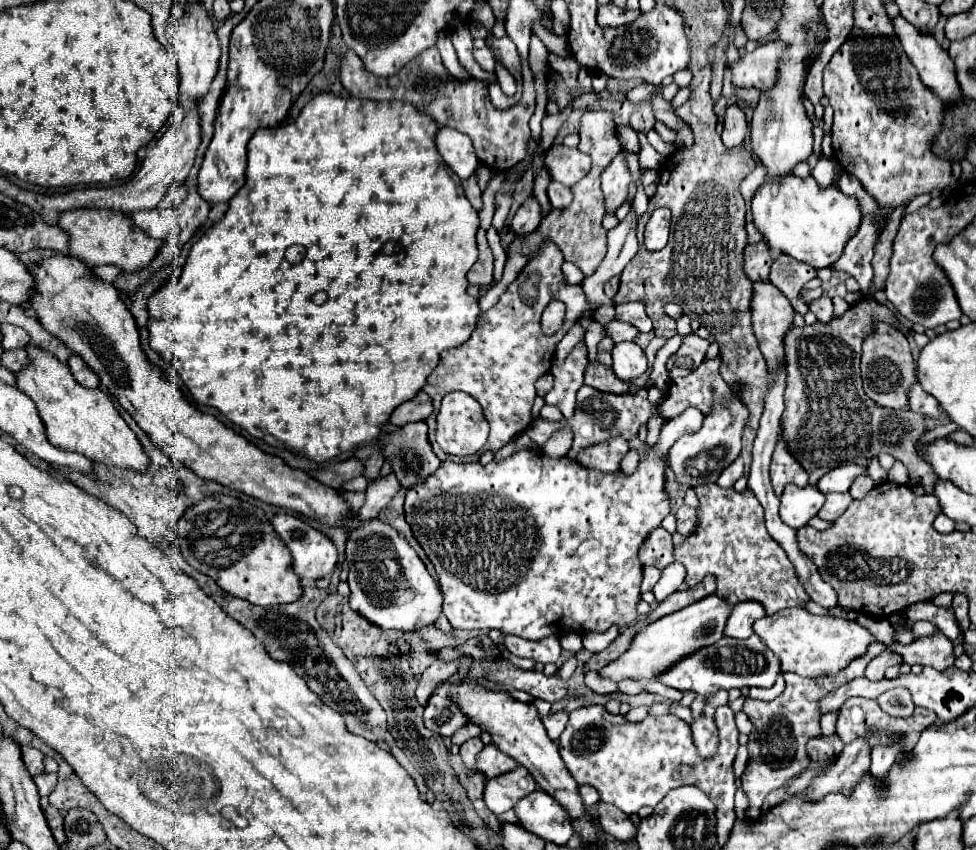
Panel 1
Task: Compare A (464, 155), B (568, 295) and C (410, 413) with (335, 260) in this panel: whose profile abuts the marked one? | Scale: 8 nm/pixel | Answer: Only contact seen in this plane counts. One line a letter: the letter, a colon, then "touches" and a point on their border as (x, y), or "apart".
A: touches (442, 157)
B: touches (450, 348)
C: touches (399, 405)

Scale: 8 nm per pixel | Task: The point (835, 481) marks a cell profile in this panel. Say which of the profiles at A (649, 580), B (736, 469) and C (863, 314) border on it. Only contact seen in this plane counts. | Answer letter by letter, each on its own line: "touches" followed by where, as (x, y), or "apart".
A: apart
B: apart
C: touches (840, 465)

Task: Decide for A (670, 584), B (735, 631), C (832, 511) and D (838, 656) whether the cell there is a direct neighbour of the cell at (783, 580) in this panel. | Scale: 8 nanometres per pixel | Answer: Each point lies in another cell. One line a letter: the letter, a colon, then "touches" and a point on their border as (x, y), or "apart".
A: touches (684, 567)
B: touches (752, 601)
C: apart
D: touches (785, 610)

